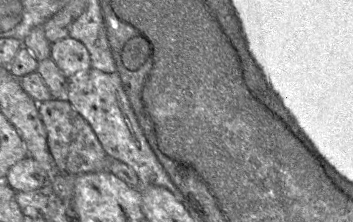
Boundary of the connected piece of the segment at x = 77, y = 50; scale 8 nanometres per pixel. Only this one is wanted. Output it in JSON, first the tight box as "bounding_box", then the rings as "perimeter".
{"bounding_box":[50,37,91,79],"perimeter":[[[71,37],[52,43],[50,57],[67,79],[91,68],[88,50],[80,41]]]}

